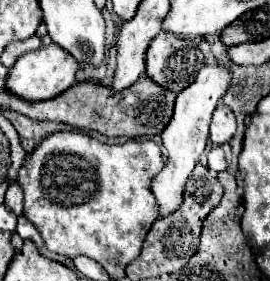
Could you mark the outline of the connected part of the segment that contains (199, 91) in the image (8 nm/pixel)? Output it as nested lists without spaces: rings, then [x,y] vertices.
[[[202,67],[200,73],[196,75],[194,83],[190,87],[186,87],[178,97],[176,97],[176,105],[174,105],[174,115],[170,119],[170,123],[166,125],[166,129],[162,131],[162,141],[164,147],[168,151],[168,161],[164,165],[164,169],[152,179],[152,193],[160,205],[160,217],[168,217],[168,213],[174,213],[174,209],[178,209],[184,201],[184,185],[192,173],[192,169],[196,167],[196,163],[200,161],[200,155],[204,153],[206,141],[208,141],[208,127],[212,121],[212,113],[220,101],[220,97],[226,93],[226,87],[230,85],[230,73],[224,67]]]

